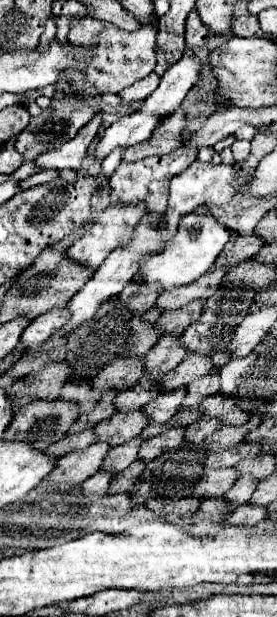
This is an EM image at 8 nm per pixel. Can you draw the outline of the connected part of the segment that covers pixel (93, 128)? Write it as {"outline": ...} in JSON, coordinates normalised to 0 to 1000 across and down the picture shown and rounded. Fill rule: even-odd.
{"outline":[[[350,182],[329,198],[314,204],[300,204],[285,211],[285,217],[256,227],[256,230],[235,230],[227,237],[213,237],[206,243],[184,243],[170,250],[148,250],[126,263],[141,272],[155,276],[177,276],[177,272],[199,272],[199,276],[235,276],[235,272],[264,272],[264,276],[285,276],[300,269],[300,259],[314,253],[314,240],[321,233],[336,230],[336,224],[350,220],[350,211],[365,207],[372,201],[372,185],[379,182]]]}

